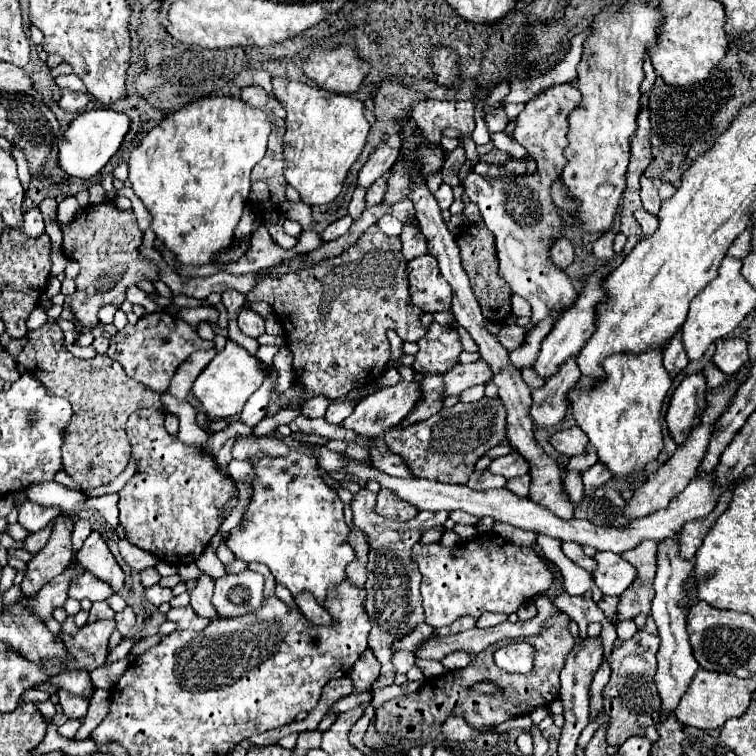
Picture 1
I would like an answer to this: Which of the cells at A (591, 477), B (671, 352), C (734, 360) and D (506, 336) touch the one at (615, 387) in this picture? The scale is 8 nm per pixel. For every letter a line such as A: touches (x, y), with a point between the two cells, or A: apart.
A: touches (606, 469)
B: touches (664, 367)
C: apart
D: apart

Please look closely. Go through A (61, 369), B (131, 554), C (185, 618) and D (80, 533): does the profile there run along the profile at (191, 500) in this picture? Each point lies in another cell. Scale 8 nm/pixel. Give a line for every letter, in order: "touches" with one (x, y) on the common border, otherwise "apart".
A: touches (127, 420)
B: touches (142, 549)
C: apart
D: apart

